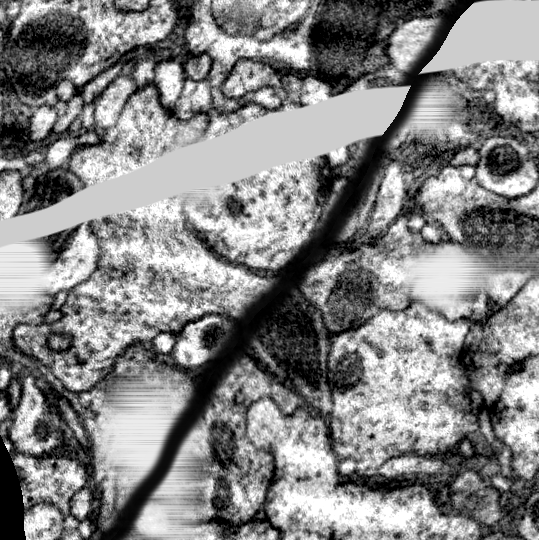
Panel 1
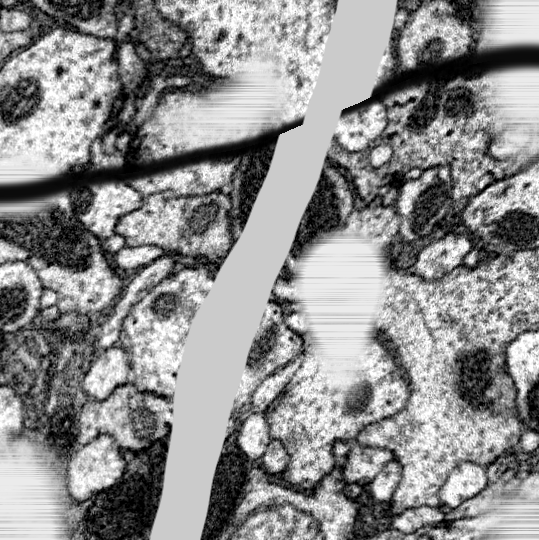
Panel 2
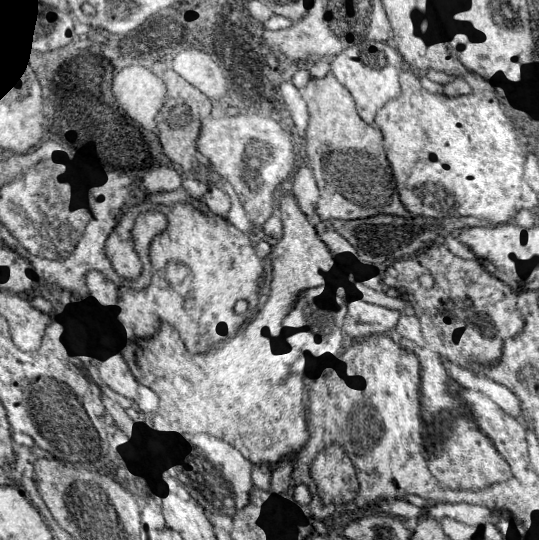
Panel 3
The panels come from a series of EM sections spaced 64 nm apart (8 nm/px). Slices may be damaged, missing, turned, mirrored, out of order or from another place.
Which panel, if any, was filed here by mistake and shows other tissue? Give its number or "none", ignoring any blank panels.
none

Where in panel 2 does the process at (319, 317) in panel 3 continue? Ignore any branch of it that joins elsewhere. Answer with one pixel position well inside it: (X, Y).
(437, 259)

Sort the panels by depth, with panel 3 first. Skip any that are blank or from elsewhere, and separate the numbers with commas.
3, 1, 2

